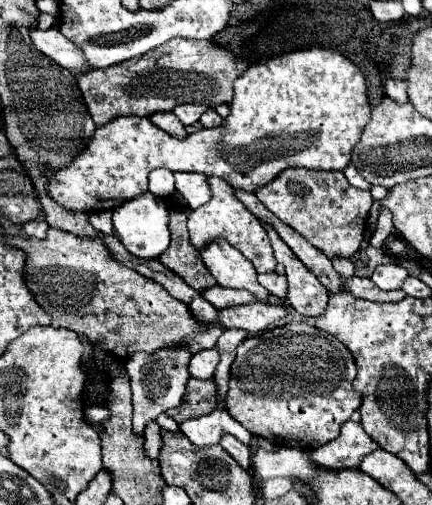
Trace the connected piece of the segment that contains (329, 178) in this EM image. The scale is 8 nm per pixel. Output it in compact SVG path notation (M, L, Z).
M288 167L286 171L278 173L274 181L258 187L256 197L282 223L296 229L302 237L306 237L318 251L322 251L330 259L350 259L364 241L366 215L372 205L372 197L368 191L350 187L342 171Z

